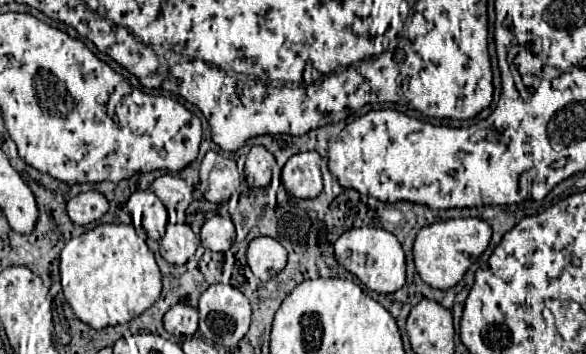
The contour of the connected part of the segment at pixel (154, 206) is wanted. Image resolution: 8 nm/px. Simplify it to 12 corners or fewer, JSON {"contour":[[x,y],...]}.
{"contour":[[152,191],[126,202],[136,231],[160,239],[168,213]]}

